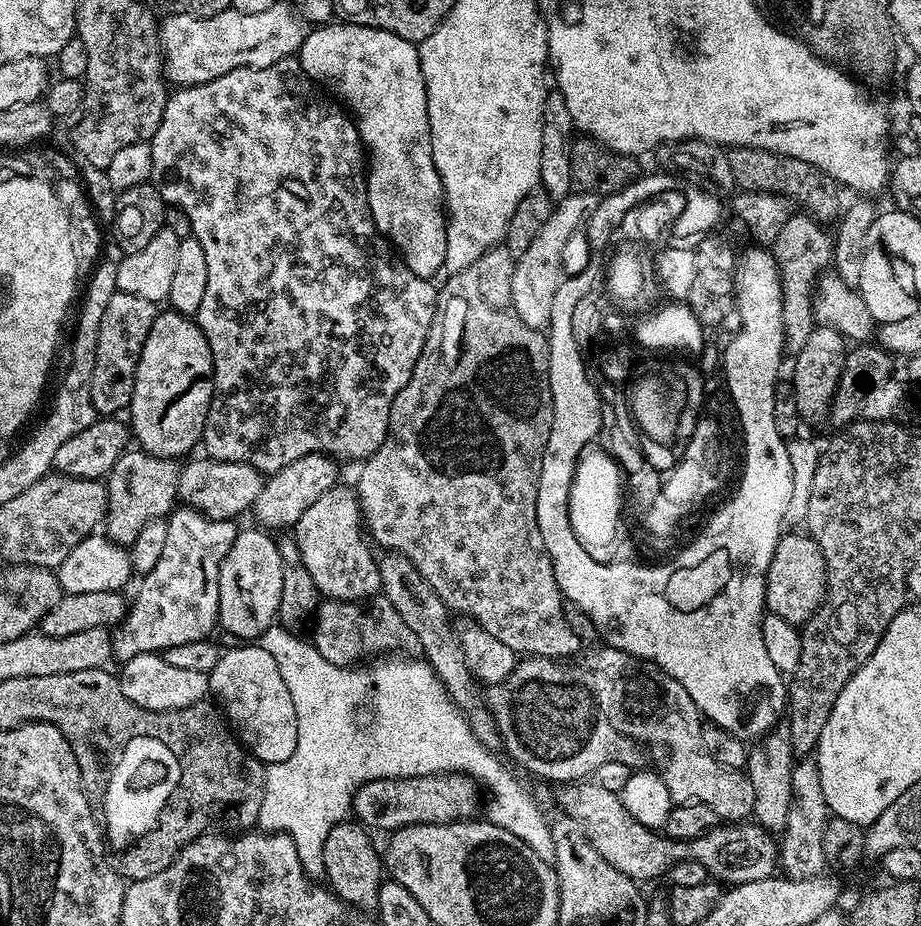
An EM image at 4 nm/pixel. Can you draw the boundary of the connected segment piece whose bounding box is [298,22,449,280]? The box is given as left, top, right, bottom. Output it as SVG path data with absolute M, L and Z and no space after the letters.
M336 23L313 27L305 35L298 53L300 65L313 82L327 89L355 119L356 128L360 131L360 143L366 149L368 205L377 230L396 249L404 264L414 270L414 274L423 280L432 280L439 274L440 267L449 263L448 221L444 187L440 181L440 172L434 166L420 49L413 41L398 38L398 34L390 34L381 28Z

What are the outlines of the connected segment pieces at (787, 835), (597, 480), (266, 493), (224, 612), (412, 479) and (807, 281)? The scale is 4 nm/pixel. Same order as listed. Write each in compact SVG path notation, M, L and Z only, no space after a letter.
M800 758L795 761L792 776L792 800L786 818L782 838L778 844L778 868L789 880L814 878L825 871L822 854L822 830L826 828L830 813L826 806L826 794L822 794L822 782L818 778L815 759Z
M597 443L587 444L576 460L575 472L568 491L568 517L571 530L584 550L595 557L610 549L618 538L618 526L624 508L622 504L622 470L613 457L605 450L598 449Z
M315 452L306 454L302 458L290 462L290 466L282 466L282 470L271 473L264 481L262 494L258 494L258 498L250 509L251 515L256 515L255 523L264 530L295 529L298 518L302 518L302 514L306 514L306 509L315 500L322 498L322 494L326 494L326 490L337 487L335 466L337 467L333 457L326 456L323 452Z
M251 526L245 530L237 531L234 538L234 546L230 546L230 554L222 562L222 570L218 578L218 610L220 619L218 621L221 629L225 628L232 636L237 636L237 641L252 642L260 636L273 623L278 620L280 610L280 599L282 598L282 570L284 559L278 554L276 540L267 531L259 527Z
M497 246L495 248L487 248L482 255L474 258L474 262L465 264L462 268L455 269L451 273L453 276L445 282L444 288L442 284L438 292L440 301L436 309L436 316L432 320L432 328L428 332L426 342L422 346L422 354L414 366L410 382L406 382L406 386L402 386L402 390L398 390L398 394L390 406L388 433L382 442L382 446L378 446L378 450L374 450L374 454L359 465L360 477L357 478L356 484L354 483L354 491L360 497L360 515L367 535L373 541L376 539L384 547L384 550L399 552L401 556L405 556L410 562L414 562L414 566L422 574L422 578L426 578L426 582L436 591L438 598L442 598L444 605L453 613L461 612L459 614L461 617L475 620L476 623L482 626L482 630L486 630L486 634L494 634L494 638L498 638L498 642L502 642L502 646L510 646L510 650L514 650L517 654L523 654L525 657L545 656L547 660L563 661L565 658L568 658L564 656L572 656L579 648L582 648L582 641L577 634L574 634L573 630L570 630L570 625L566 622L566 614L563 612L565 603L564 595L560 593L560 587L554 578L554 566L552 565L550 554L546 554L546 542L542 542L542 530L538 530L538 514L536 513L536 507L538 506L538 478L542 470L542 458L546 450L546 442L550 438L552 419L554 418L552 395L550 394L550 378L548 377L548 337L541 329L526 326L526 322L522 322L522 318L518 318L518 314L514 310L514 298L510 294L510 282L514 278L515 269L515 259L512 258L506 247Z
M793 214L788 217L786 226L778 230L778 238L770 245L770 251L776 260L776 269L780 272L782 286L782 330L784 331L784 350L794 358L798 350L806 343L812 329L817 327L814 314L814 285L818 277L833 263L833 233L828 232L821 221L813 216Z

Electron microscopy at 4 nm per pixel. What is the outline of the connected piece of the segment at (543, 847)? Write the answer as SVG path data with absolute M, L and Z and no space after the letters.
M295 631L280 632L276 642L265 641L263 648L266 654L274 658L274 662L278 662L282 682L286 682L286 690L290 690L290 702L294 702L294 714L298 718L298 746L294 746L294 754L290 754L286 762L267 765L258 824L263 831L285 832L291 838L298 850L302 870L309 878L323 877L324 863L320 857L320 847L326 846L326 834L330 834L336 824L349 819L352 795L367 780L439 776L450 772L470 776L483 787L485 784L496 795L494 822L534 850L538 858L554 861L552 828L544 821L535 800L496 761L495 753L481 750L479 745L474 744L472 731L463 719L456 720L458 709L449 700L440 679L432 673L427 662L420 658L384 658L371 666L339 668L326 662L326 658L315 655L306 644L304 648L303 642L296 640Z

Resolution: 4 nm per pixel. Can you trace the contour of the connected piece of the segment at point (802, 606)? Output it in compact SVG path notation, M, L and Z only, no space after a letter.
M788 531L781 535L774 556L770 558L764 586L764 602L767 611L771 615L773 612L777 621L802 626L823 602L824 590L828 587L828 574L824 570L824 559L815 540L803 531Z

